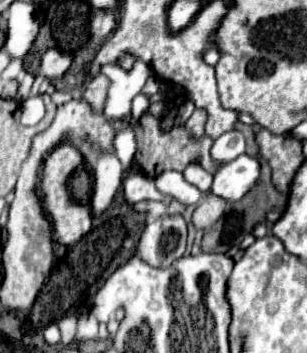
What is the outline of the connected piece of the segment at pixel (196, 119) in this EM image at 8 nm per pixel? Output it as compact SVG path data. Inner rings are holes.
M195 109L193 115L185 123L185 127L189 129L189 133L193 133L195 137L203 135L203 125L205 125L205 111L201 111L201 109Z

